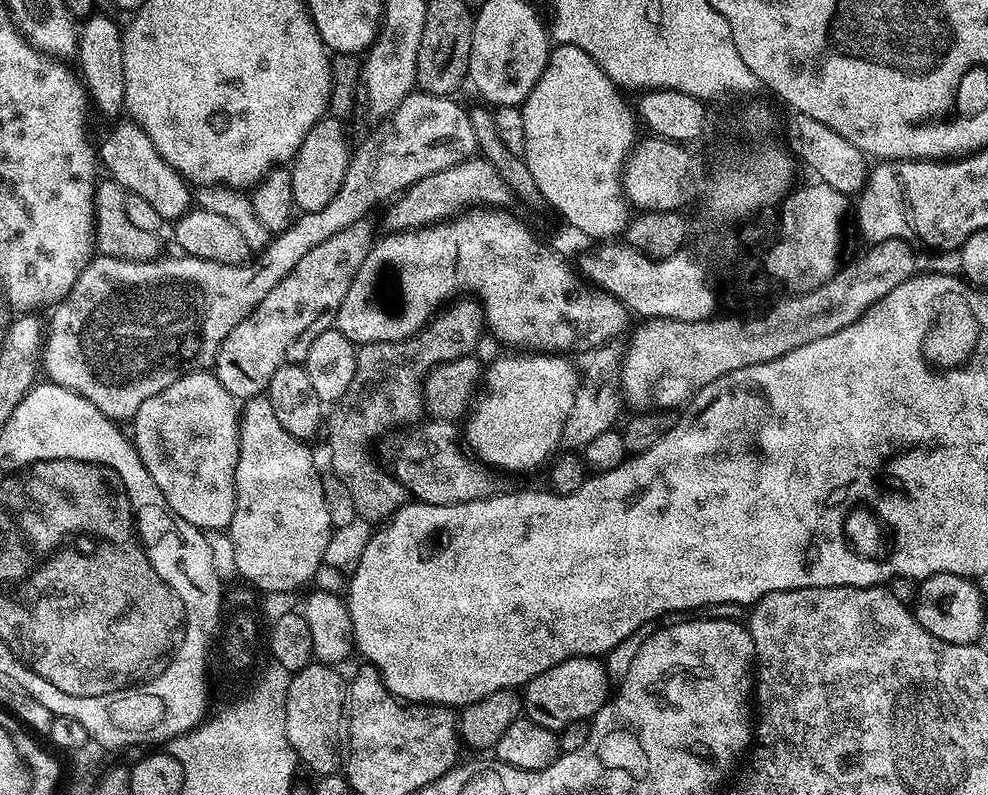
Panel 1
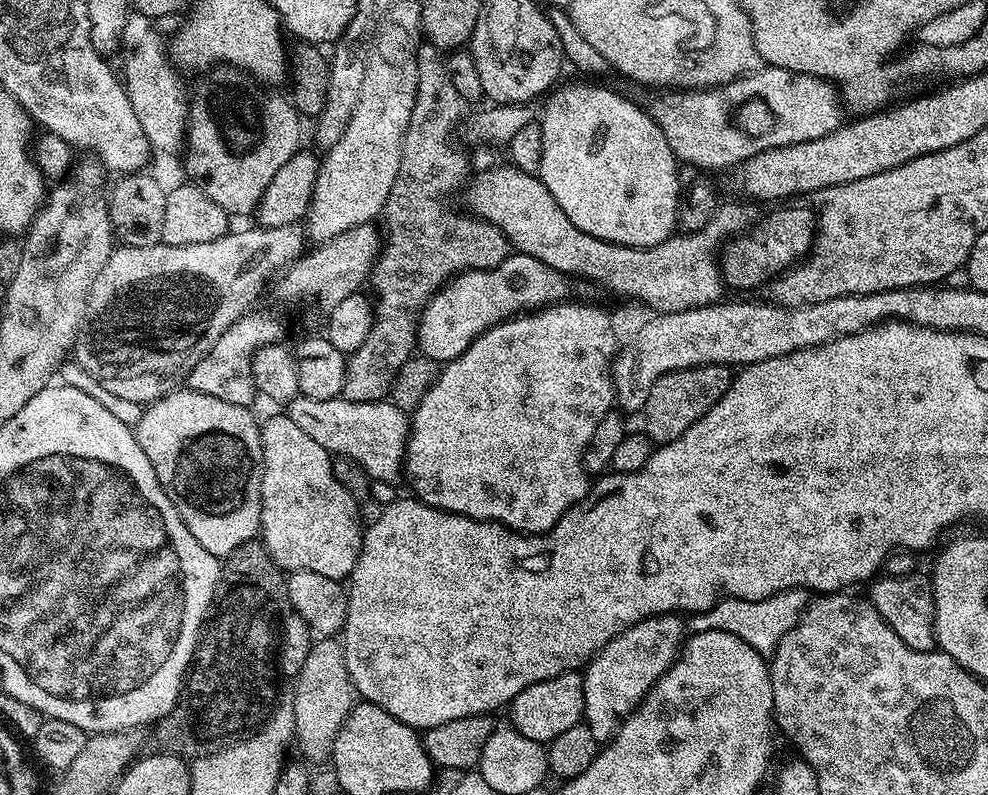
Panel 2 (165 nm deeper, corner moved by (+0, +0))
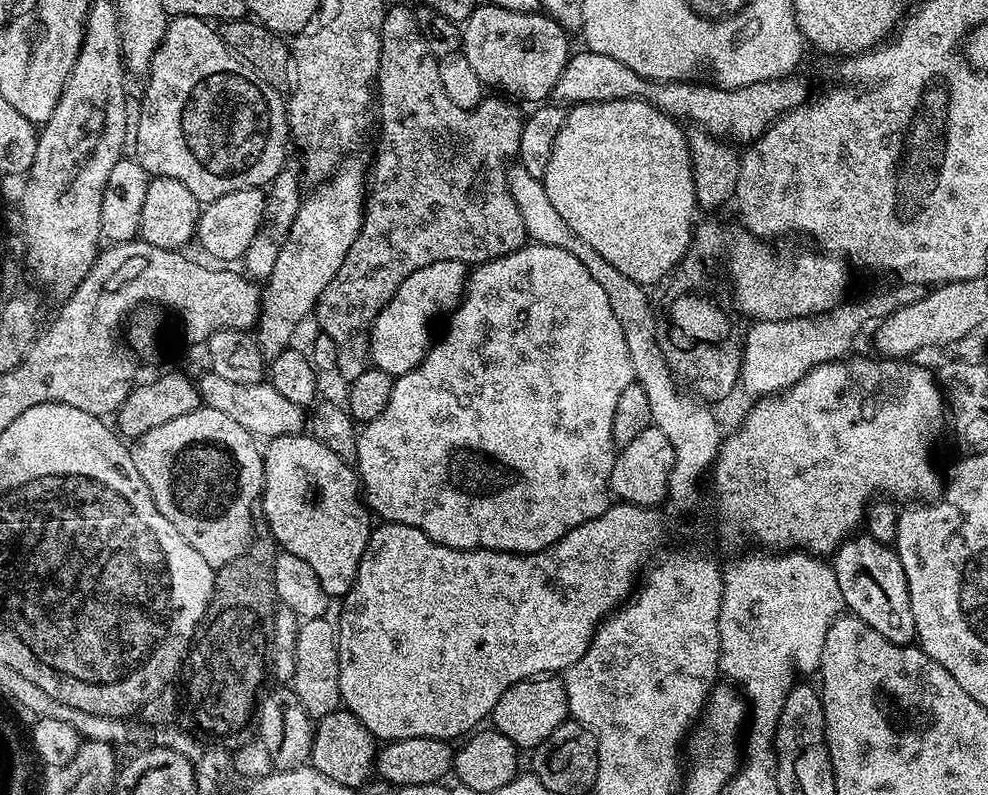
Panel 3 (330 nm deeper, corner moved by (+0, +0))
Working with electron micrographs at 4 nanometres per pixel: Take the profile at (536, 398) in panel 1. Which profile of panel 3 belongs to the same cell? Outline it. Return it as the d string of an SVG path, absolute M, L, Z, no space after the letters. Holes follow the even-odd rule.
M531 242L525 243L523 248L514 250L502 258L494 258L484 264L475 265L467 277L464 298L457 306L456 311L451 313L451 320L452 325L445 330L444 337L441 340L439 337L429 348L426 359L414 370L410 370L406 374L393 379L390 402L386 402L382 414L378 414L378 418L367 421L359 429L354 468L358 473L366 503L377 517L379 517L378 515L381 516L379 518L381 521L390 524L401 524L402 526L414 526L418 530L422 530L422 534L426 534L434 542L438 542L442 546L462 549L489 548L495 552L515 552L517 554L540 552L543 548L549 548L552 544L559 542L570 530L582 526L582 522L590 522L594 518L601 516L608 509L610 503L610 474L618 451L616 444L612 440L614 410L618 407L618 397L622 395L622 390L626 390L626 386L634 383L634 366L630 366L630 346L626 346L626 334L622 334L622 326L618 326L618 314L614 314L610 301L607 300L606 290L602 290L602 286L598 286L598 282L594 282L594 277L586 271L586 266L582 266L582 262L578 262L578 258L574 258L574 254L570 254L566 250L558 250L558 246L546 246L545 244L533 244Z

